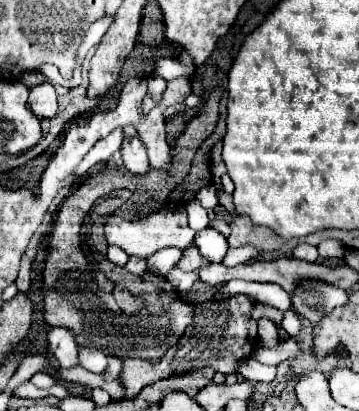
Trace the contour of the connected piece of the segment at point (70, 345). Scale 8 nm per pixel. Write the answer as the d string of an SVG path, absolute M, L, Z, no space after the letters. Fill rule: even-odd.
M50 328L48 332L50 354L58 360L60 368L70 368L78 364L78 346L74 334L66 328Z

